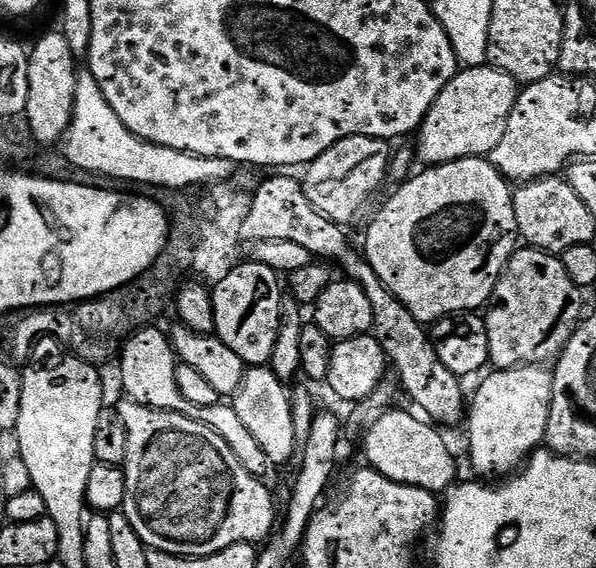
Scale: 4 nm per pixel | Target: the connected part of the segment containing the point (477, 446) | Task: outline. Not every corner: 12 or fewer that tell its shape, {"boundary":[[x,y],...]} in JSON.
{"boundary":[[490,370],[467,407],[474,476],[545,443],[553,372]]}

